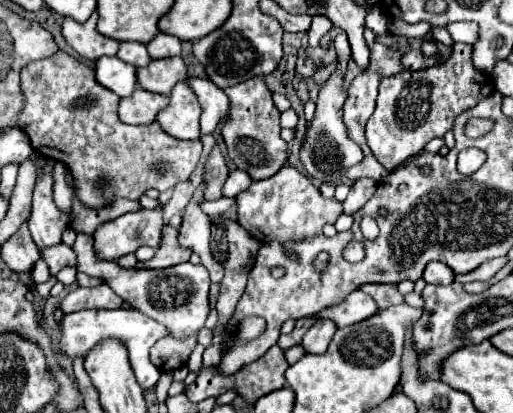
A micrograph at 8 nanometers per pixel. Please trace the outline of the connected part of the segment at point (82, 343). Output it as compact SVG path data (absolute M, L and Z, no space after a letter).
M90 309L90 311L76 311L76 313L68 313L62 317L62 327L60 327L60 351L74 359L74 357L86 357L88 351L102 339L108 339L108 337L116 337L120 339L126 347L128 347L128 353L130 353L130 363L132 363L132 369L136 373L136 379L138 379L138 385L142 389L148 389L152 385L158 383L158 377L160 377L160 371L156 365L150 363L148 359L148 351L150 347L156 343L156 339L162 339L164 335L168 335L168 329L164 329L160 323L156 323L154 319L148 319L148 315L136 311L136 309L114 309L114 311L108 311L108 309Z

